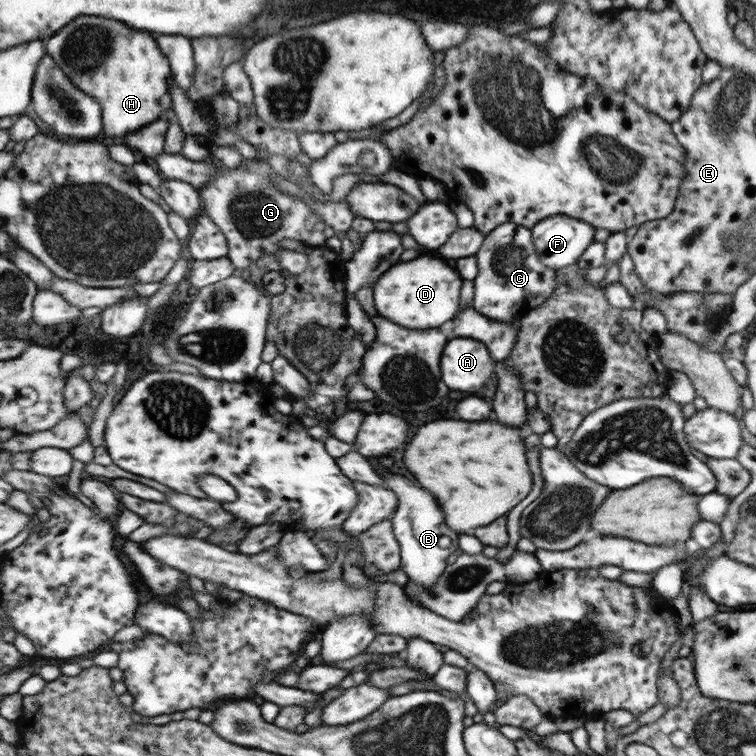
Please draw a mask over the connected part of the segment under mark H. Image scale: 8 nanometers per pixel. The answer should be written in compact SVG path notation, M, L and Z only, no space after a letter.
M82 16L74 20L70 25L67 25L64 29L61 30L58 34L54 35L52 38L47 40L47 51L50 56L53 56L58 63L58 66L62 67L62 70L65 70L65 73L69 75L69 78L77 84L81 90L84 90L88 95L93 96L98 99L98 102L101 102L104 119L105 119L105 136L106 139L111 138L126 138L128 134L137 132L145 126L153 124L158 119L162 119L163 115L174 106L174 96L172 96L172 86L170 84L173 82L173 66L171 65L171 60L165 51L160 48L160 43L158 42L158 34L153 33L152 31L140 30L137 28L132 28L128 26L127 23L114 20L112 18L102 18L102 16Z

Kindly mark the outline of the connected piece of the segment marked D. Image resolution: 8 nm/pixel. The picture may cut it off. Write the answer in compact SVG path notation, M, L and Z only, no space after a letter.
M420 256L416 260L396 264L386 274L382 274L378 284L374 286L374 302L376 310L384 318L390 318L390 322L420 330L438 328L456 316L460 308L460 286L460 274L454 272L448 264L438 258Z

